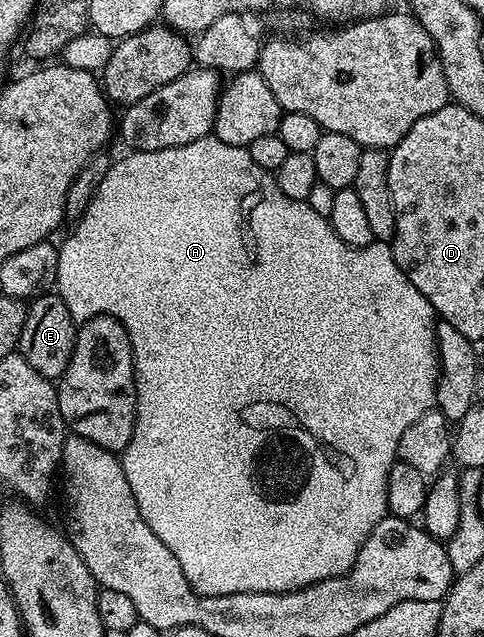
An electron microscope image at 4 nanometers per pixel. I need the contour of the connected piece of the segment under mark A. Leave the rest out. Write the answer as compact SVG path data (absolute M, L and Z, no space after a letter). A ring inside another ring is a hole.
M212 134L212 135L209 135L209 136L206 136L206 137L205 137L205 138L197 138L197 142L189 142L189 143L188 143L188 144L186 144L186 145L185 145L185 146L173 146L173 147L172 147L172 148L166 148L166 149L165 149L165 150L153 150L153 151L152 151L152 152L137 152L137 151L132 151L132 152L131 152L131 153L130 153L130 154L127 154L127 155L131 155L131 156L123 156L123 157L121 157L121 158L120 158L120 160L119 160L119 157L118 157L118 159L116 159L116 160L115 160L115 161L114 161L114 163L112 163L112 166L111 166L111 169L110 169L110 170L109 170L109 174L105 174L105 178L101 178L101 182L100 182L100 183L99 183L99 185L98 185L98 186L97 186L97 190L96 190L96 191L95 191L95 193L94 193L94 194L93 194L93 198L92 198L92 199L91 199L91 201L90 201L90 202L89 202L89 206L88 206L88 207L87 207L87 209L85 209L85 210L84 210L84 211L83 211L83 214L82 214L82 216L80 216L80 217L79 217L79 219L78 219L78 220L76 220L76 221L74 221L74 224L73 224L73 227L72 227L72 228L75 228L75 229L73 229L73 230L72 230L72 232L71 232L71 233L69 233L69 234L68 234L68 236L67 236L67 241L65 241L65 242L64 242L64 244L62 244L62 243L60 243L60 244L59 244L59 245L58 245L58 250L59 250L59 265L58 265L58 266L57 266L57 274L56 274L56 275L55 275L55 284L56 284L56 285L57 285L57 294L58 294L58 296L59 296L59 297L61 297L61 299L63 299L63 301L64 301L64 302L65 302L65 306L69 306L69 314L70 314L70 315L71 315L71 316L72 316L72 318L74 318L74 320L75 320L75 321L77 321L77 322L82 322L82 321L84 321L84 320L91 320L91 319L92 319L92 318L94 318L94 316L112 316L112 317L113 317L113 318L114 318L114 320L119 320L119 321L120 321L120 322L122 322L122 324L123 324L123 325L124 325L124 326L125 326L125 330L126 330L126 331L127 331L127 333L128 333L128 334L129 334L129 338L130 338L130 339L131 339L131 353L132 353L132 354L133 354L133 358L134 358L134 359L135 359L135 425L134 425L134 426L133 426L133 438L129 438L129 442L128 442L128 443L127 443L127 445L125 445L125 447L124 447L124 448L123 448L123 451L122 451L122 453L121 453L121 459L122 459L122 462L123 462L123 469L124 469L124 470L125 470L125 478L129 478L129 490L133 490L133 498L137 498L137 506L138 506L138 507L139 507L139 509L140 509L140 510L141 510L141 518L145 518L145 522L149 522L149 530L153 530L153 534L157 534L157 538L161 538L161 542L165 542L165 546L169 546L169 550L173 550L173 558L177 558L177 562L181 562L181 570L185 570L185 578L189 578L189 582L190 582L190 583L191 583L191 584L192 584L192 586L193 586L193 587L194 587L194 588L195 588L195 590L196 590L196 592L198 592L198 593L199 593L199 595L200 595L200 596L220 596L220 595L221 595L221 594L237 594L237 593L238 593L238 592L298 592L298 591L299 591L299 589L300 589L300 588L307 588L307 587L309 587L309 585L311 585L311 584L316 584L316 583L317 583L317 582L321 582L321 581L322 581L322 580L328 580L328 579L329 579L329 578L333 578L333 577L334 577L334 576L343 576L343 575L344 575L344 574L345 574L345 573L346 573L346 572L347 572L347 571L348 571L348 570L350 570L350 568L351 568L351 567L352 567L352 566L353 566L353 562L354 562L354 561L355 561L355 559L356 559L356 558L357 558L357 554L358 554L358 553L359 553L359 551L360 551L360 550L361 550L361 546L362 546L362 545L363 545L363 543L364 543L364 542L365 542L365 538L369 538L369 534L370 534L370 533L371 533L371 531L372 531L372 530L373 530L373 526L377 526L377 522L381 522L381 521L382 521L382 520L383 520L383 517L384 517L384 516L386 516L386 515L388 515L388 509L387 509L387 502L386 502L386 484L387 484L387 483L388 483L388 482L389 482L389 474L390 474L390 470L391 470L391 467L393 467L393 466L394 466L394 464L395 464L395 462L396 462L396 461L397 461L397 457L398 457L398 455L399 455L399 452L398 452L398 443L399 443L399 442L401 442L401 436L402 436L402 435L403 435L403 434L404 434L404 433L405 433L405 428L406 428L406 427L407 427L407 426L412 426L412 424L413 424L413 422L415 422L415 421L417 421L417 418L421 418L421 416L422 416L422 415L423 415L423 414L425 414L425 413L426 413L426 412L427 412L427 411L429 411L429 410L431 410L431 409L434 409L434 408L435 408L435 407L436 407L436 380L437 380L437 379L438 379L438 377L439 377L439 347L438 347L438 345L437 345L437 344L436 344L436 325L437 325L437 317L436 317L436 315L435 315L435 311L434 311L434 310L433 310L433 306L432 306L432 305L431 305L431 303L429 303L429 301L428 301L428 300L427 300L427 299L426 299L426 298L425 298L425 294L421 294L421 290L417 290L417 286L413 286L413 282L409 282L409 278L405 278L405 274L404 274L404 273L403 273L403 271L402 271L402 270L401 270L401 266L397 266L397 262L396 262L396 261L395 261L395 259L394 259L394 258L393 258L393 254L392 254L392 253L391 253L391 246L390 246L390 243L387 243L387 242L372 242L372 244L370 244L370 246L368 246L368 247L367 247L367 248L354 248L354 247L353 247L353 246L349 246L349 245L348 245L348 244L346 244L346 243L345 243L345 242L341 242L341 238L337 238L337 234L336 234L336 233L335 233L335 231L334 231L334 230L333 230L333 226L332 226L332 225L331 225L331 221L330 221L330 220L328 220L328 219L327 219L327 217L325 217L325 216L322 216L322 215L321 215L321 214L317 214L317 210L313 210L313 206L309 206L309 205L308 205L308 204L307 204L307 201L305 201L305 200L298 200L298 199L297 199L297 198L289 198L289 197L288 197L288 196L287 196L287 195L286 195L286 194L281 194L281 186L277 186L277 182L276 182L276 181L275 181L275 178L274 178L274 175L272 175L272 173L269 173L269 172L266 172L266 171L265 171L265 170L261 170L261 166L257 166L257 162L253 162L253 158L249 158L249 154L248 154L248 153L247 153L247 149L246 149L246 148L238 148L238 147L237 147L237 146L229 146L229 145L228 145L228 144L226 144L226 143L225 143L225 142L221 142L221 141L220 141L220 140L219 140L219 139L217 139L217 138L216 138L216 137L215 137L215 135L214 135L214 134Z

